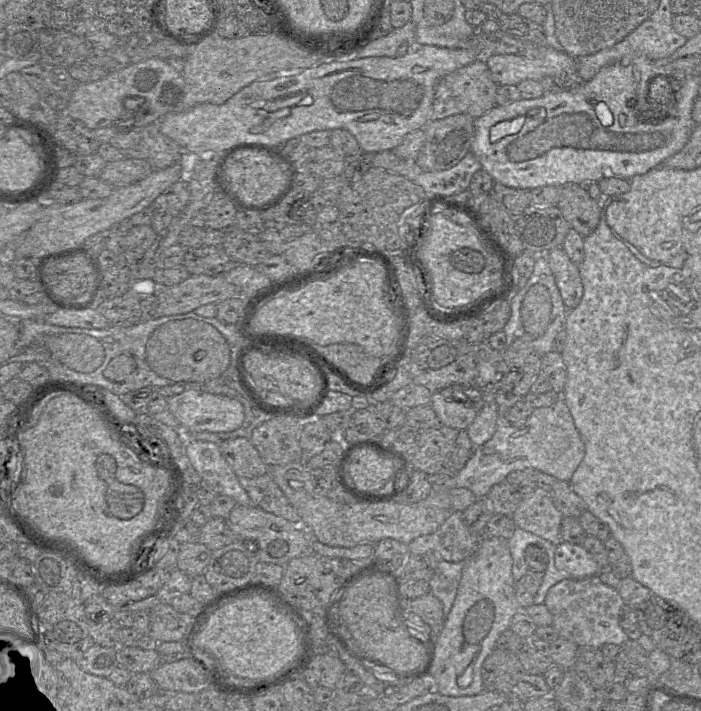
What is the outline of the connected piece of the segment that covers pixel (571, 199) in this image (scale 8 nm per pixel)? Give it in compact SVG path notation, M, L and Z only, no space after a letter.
M568 184L560 188L557 208L582 237L590 235L600 221L599 202L588 194L584 185Z

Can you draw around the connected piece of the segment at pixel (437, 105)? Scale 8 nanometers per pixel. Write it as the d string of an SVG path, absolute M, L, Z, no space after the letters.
M478 59L449 73L437 84L433 98L432 121L456 114L467 114L475 119L483 116L496 105L495 96L498 86L491 77L485 59Z

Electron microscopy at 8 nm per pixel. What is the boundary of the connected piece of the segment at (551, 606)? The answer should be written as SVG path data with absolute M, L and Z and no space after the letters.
M598 576L566 578L556 583L549 589L543 604L552 615L552 626L558 635L578 647L620 646L629 639L619 624L619 612L625 605L624 601L617 589L605 585Z

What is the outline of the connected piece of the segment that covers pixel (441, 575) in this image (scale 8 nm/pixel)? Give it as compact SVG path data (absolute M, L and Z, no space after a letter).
M441 560L430 579L430 593L437 597L444 612L444 622L454 604L456 592L463 572L464 562L447 562Z

